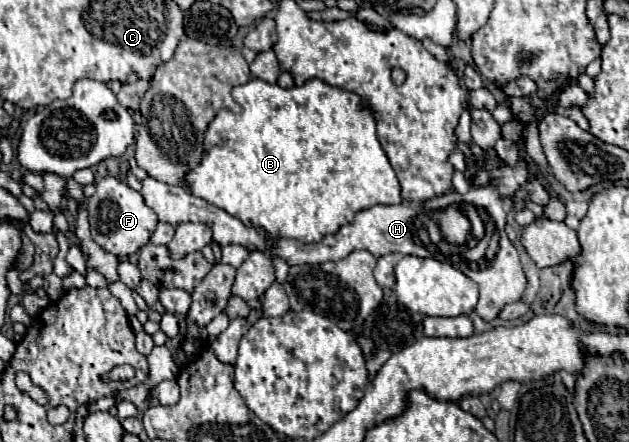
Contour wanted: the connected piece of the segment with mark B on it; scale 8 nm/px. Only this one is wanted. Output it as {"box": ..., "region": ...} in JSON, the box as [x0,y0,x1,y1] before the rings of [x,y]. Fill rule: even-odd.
{"box":[186,79,402,243],"region":[[[252,79],[246,85],[238,85],[232,89],[232,97],[234,101],[242,107],[240,113],[232,113],[232,111],[218,111],[218,115],[214,117],[214,121],[208,125],[206,131],[206,153],[202,157],[202,163],[190,171],[186,175],[186,181],[190,183],[190,193],[194,197],[202,197],[208,203],[224,209],[226,213],[238,217],[246,227],[262,227],[266,233],[276,235],[276,237],[286,237],[286,239],[300,239],[304,243],[320,243],[328,233],[336,233],[342,225],[348,225],[354,219],[354,213],[374,207],[374,205],[394,205],[394,203],[402,203],[402,195],[400,195],[400,183],[396,179],[394,169],[388,163],[386,153],[382,151],[378,139],[376,139],[376,119],[374,119],[374,111],[370,107],[364,105],[364,101],[352,93],[352,91],[342,91],[338,87],[330,87],[320,79],[310,79],[300,87],[290,87],[290,89],[282,89],[278,85],[266,83],[262,79]]]}

